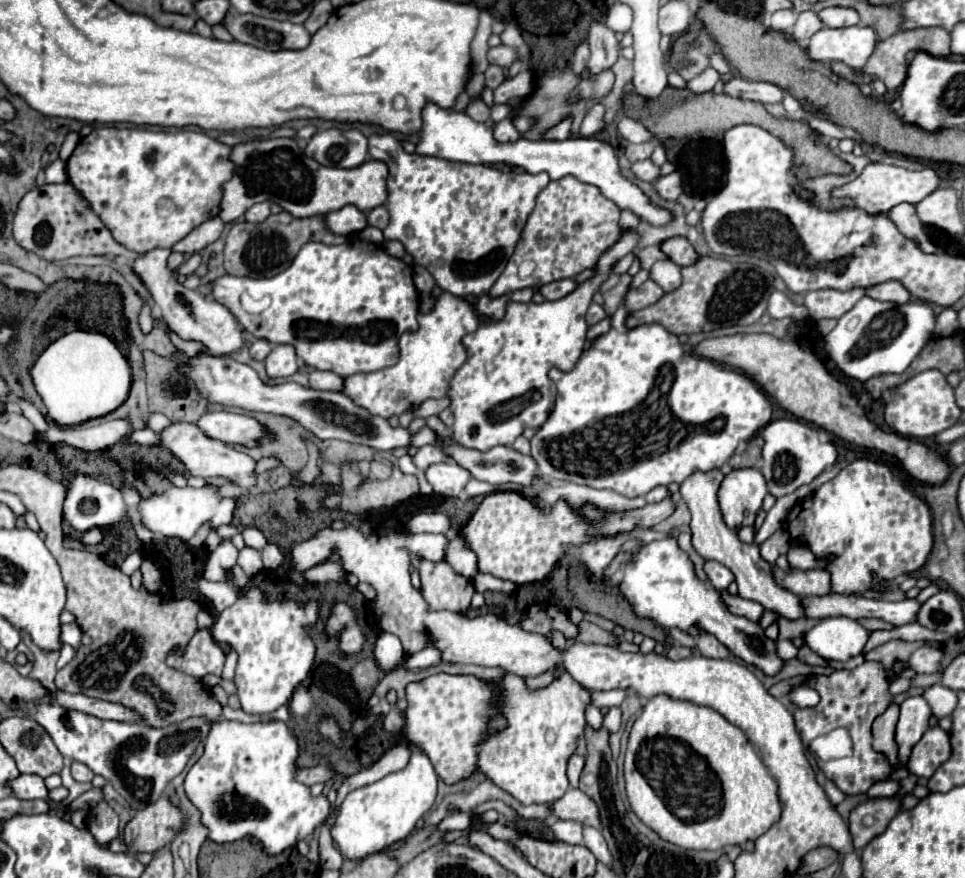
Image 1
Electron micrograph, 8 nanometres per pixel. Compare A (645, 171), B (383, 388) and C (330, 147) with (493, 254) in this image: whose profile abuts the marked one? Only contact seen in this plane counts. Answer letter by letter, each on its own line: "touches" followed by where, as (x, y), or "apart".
A: apart
B: touches (451, 293)
C: touches (368, 148)

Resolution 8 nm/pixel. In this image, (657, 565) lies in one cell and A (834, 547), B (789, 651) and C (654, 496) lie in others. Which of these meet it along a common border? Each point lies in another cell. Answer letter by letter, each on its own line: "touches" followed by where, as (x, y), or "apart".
A: apart
B: touches (777, 652)
C: apart

